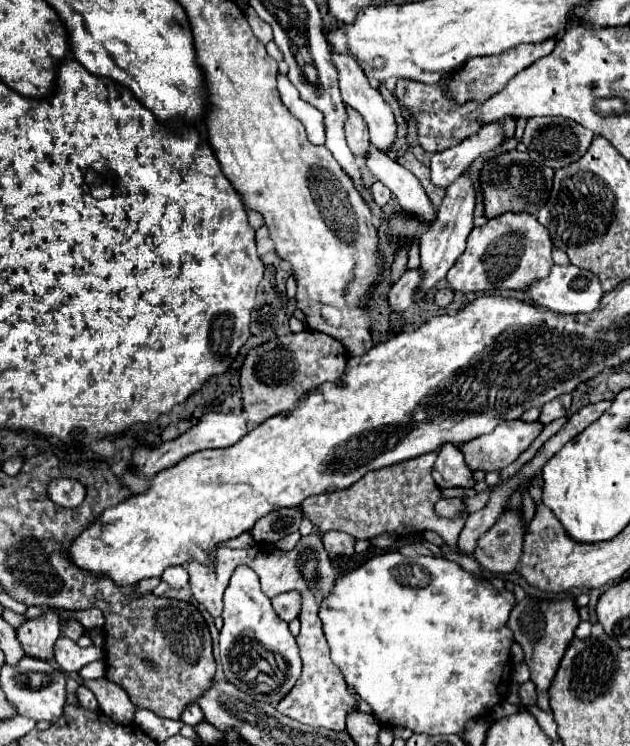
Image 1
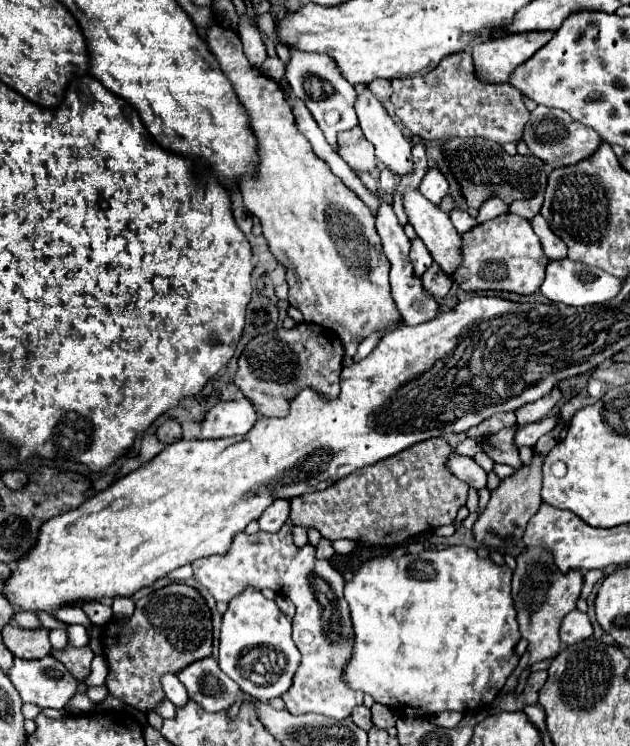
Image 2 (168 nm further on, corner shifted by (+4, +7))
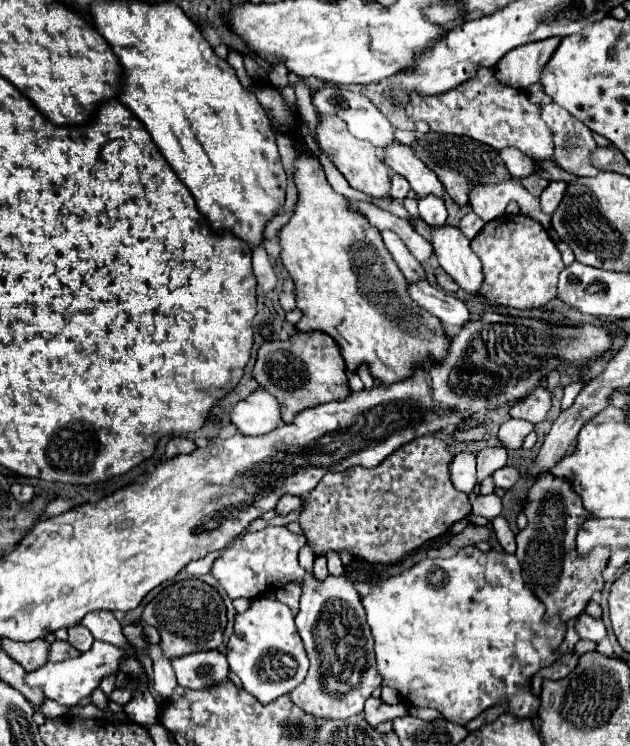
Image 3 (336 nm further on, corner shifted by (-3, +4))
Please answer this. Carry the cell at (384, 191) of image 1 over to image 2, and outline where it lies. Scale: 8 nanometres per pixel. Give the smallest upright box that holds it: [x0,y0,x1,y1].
[379,169,395,193]

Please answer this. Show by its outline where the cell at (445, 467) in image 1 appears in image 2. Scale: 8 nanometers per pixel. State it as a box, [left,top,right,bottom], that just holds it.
[447,451,487,489]

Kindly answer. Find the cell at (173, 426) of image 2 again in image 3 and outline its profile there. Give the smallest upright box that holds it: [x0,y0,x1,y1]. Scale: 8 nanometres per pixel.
[166,438,196,458]

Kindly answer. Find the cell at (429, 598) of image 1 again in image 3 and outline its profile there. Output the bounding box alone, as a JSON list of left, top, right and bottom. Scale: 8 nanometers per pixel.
[362,546,566,724]

